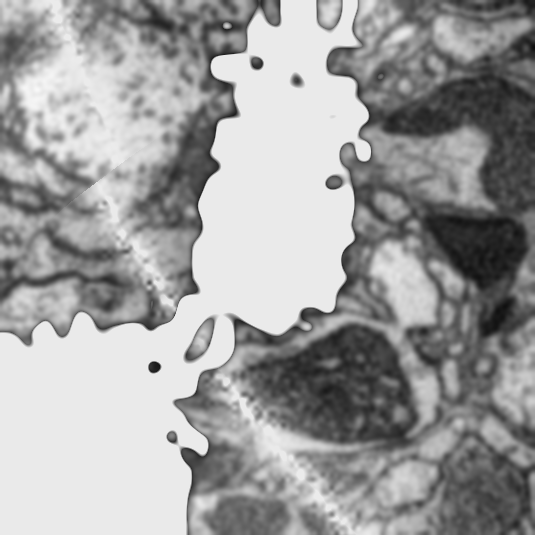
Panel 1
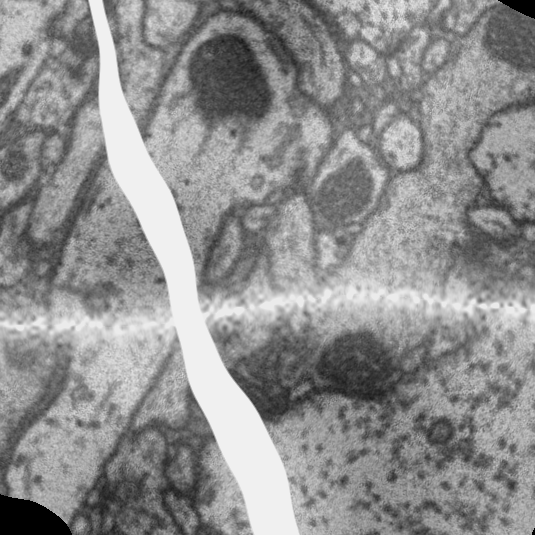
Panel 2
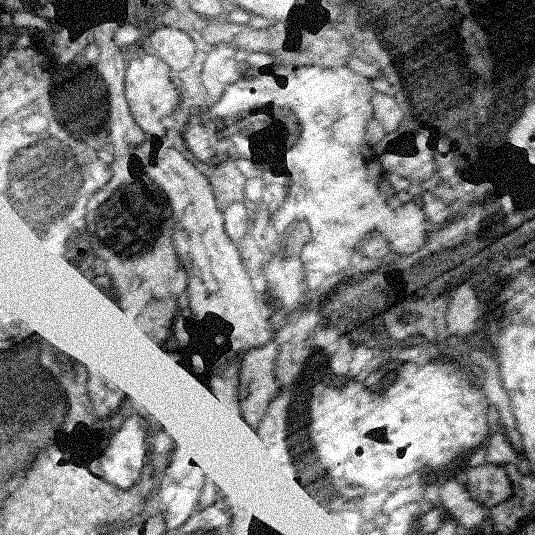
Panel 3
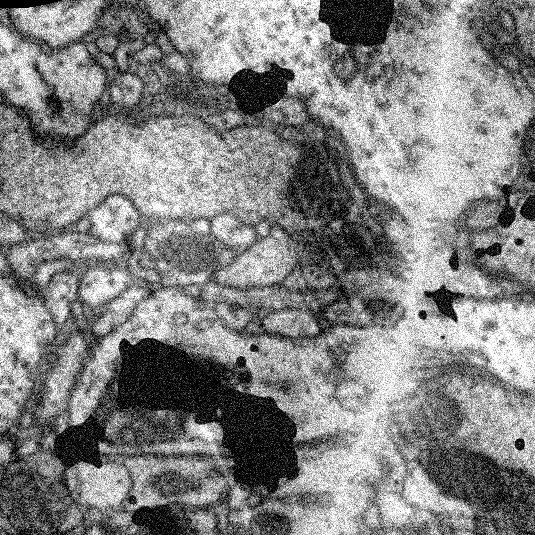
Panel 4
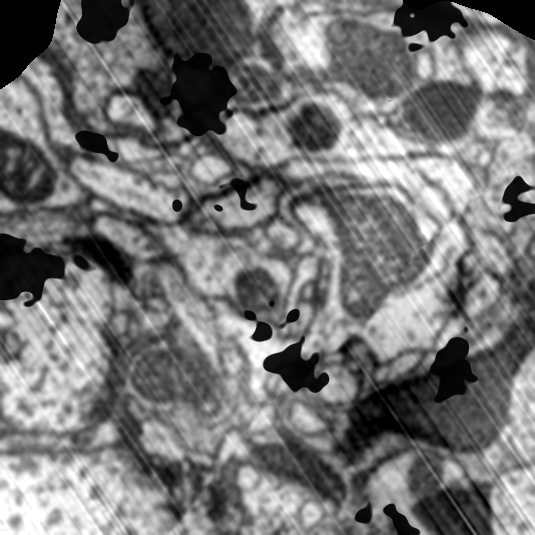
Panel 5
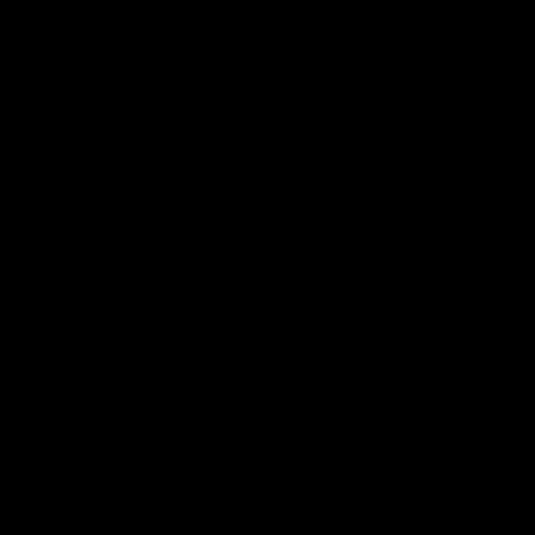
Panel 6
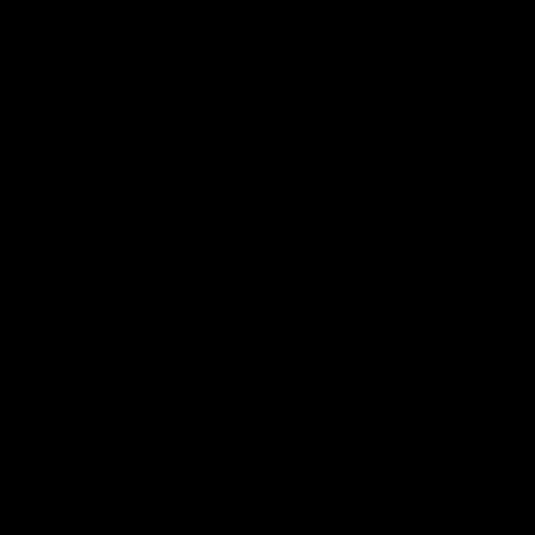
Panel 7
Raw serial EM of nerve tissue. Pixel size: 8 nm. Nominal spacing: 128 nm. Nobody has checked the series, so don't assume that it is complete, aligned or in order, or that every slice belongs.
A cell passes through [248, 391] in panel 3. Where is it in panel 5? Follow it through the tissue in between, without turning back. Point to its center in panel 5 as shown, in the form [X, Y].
[218, 264]

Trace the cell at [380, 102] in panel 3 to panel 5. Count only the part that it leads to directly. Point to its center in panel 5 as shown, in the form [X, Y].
[393, 370]

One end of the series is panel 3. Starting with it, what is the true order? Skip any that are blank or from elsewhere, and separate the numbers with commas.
3, 5, 1, 4, 2

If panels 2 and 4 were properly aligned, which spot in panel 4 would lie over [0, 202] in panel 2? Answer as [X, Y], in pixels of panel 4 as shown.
[306, 519]

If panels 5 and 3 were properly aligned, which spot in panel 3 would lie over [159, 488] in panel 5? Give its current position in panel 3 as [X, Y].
[510, 277]

